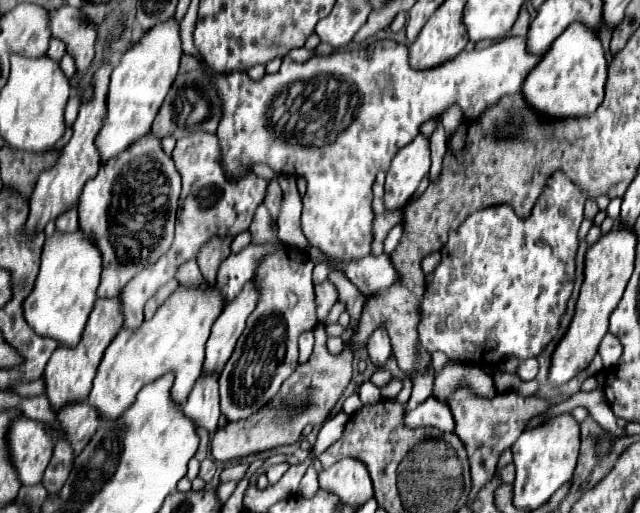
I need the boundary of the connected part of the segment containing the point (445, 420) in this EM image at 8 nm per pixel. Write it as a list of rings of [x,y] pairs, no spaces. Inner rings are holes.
[[[428,397],[416,409],[406,409],[404,425],[408,429],[436,427],[440,431],[454,431],[454,419],[452,419],[450,407],[438,401],[436,397]]]

